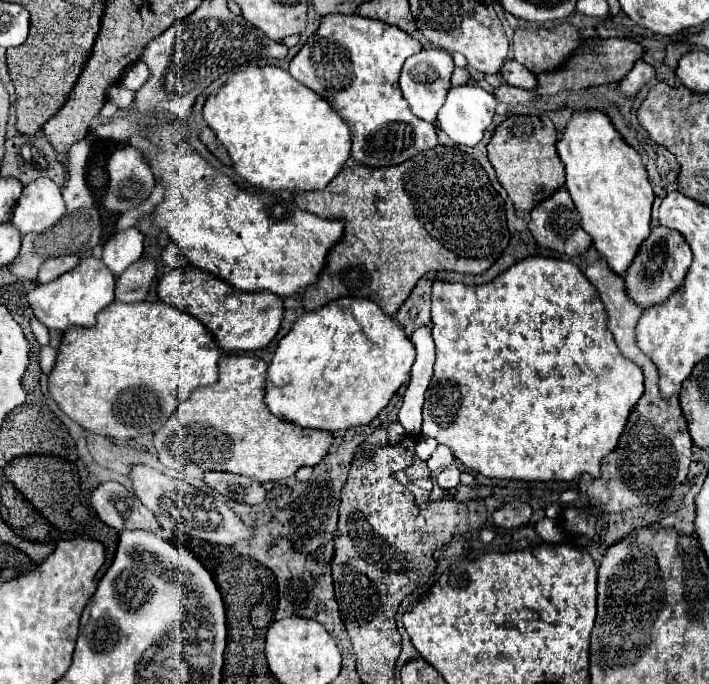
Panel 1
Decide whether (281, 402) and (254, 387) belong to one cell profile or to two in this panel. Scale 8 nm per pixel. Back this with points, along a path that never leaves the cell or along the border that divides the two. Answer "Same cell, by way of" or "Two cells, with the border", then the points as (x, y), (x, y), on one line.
Two cells, with the border (269, 361), (265, 382), (265, 402), (268, 409), (280, 419), (289, 421), (297, 426), (333, 432)

